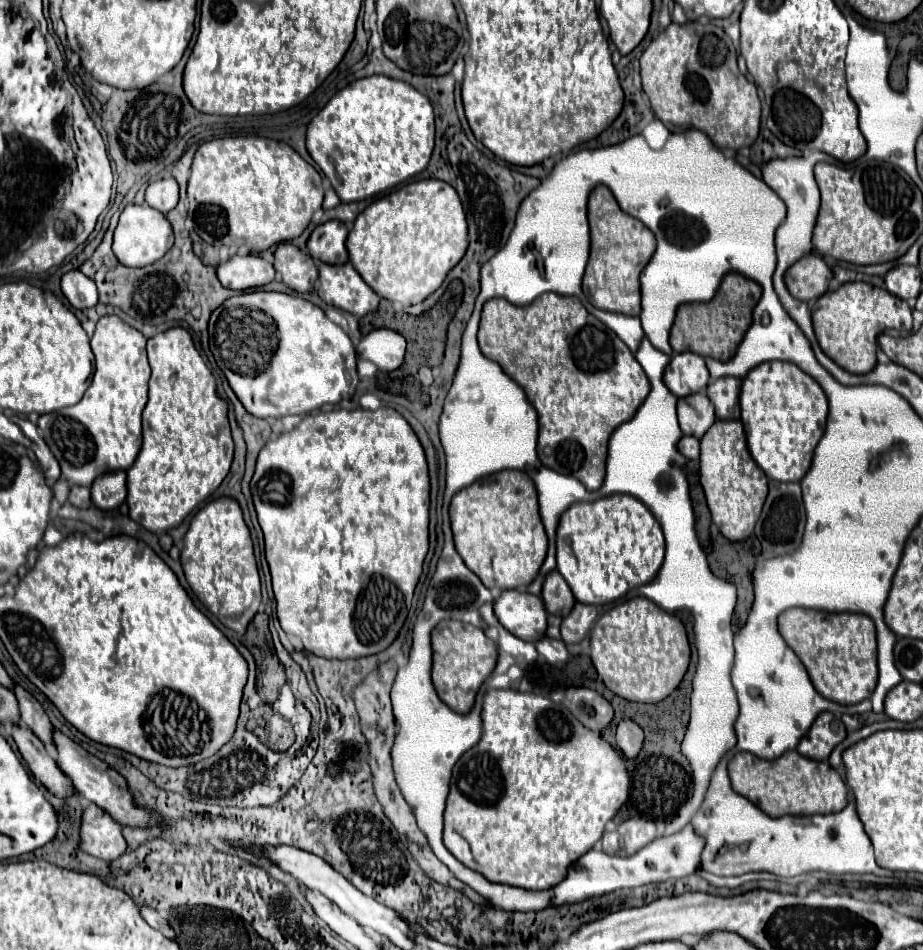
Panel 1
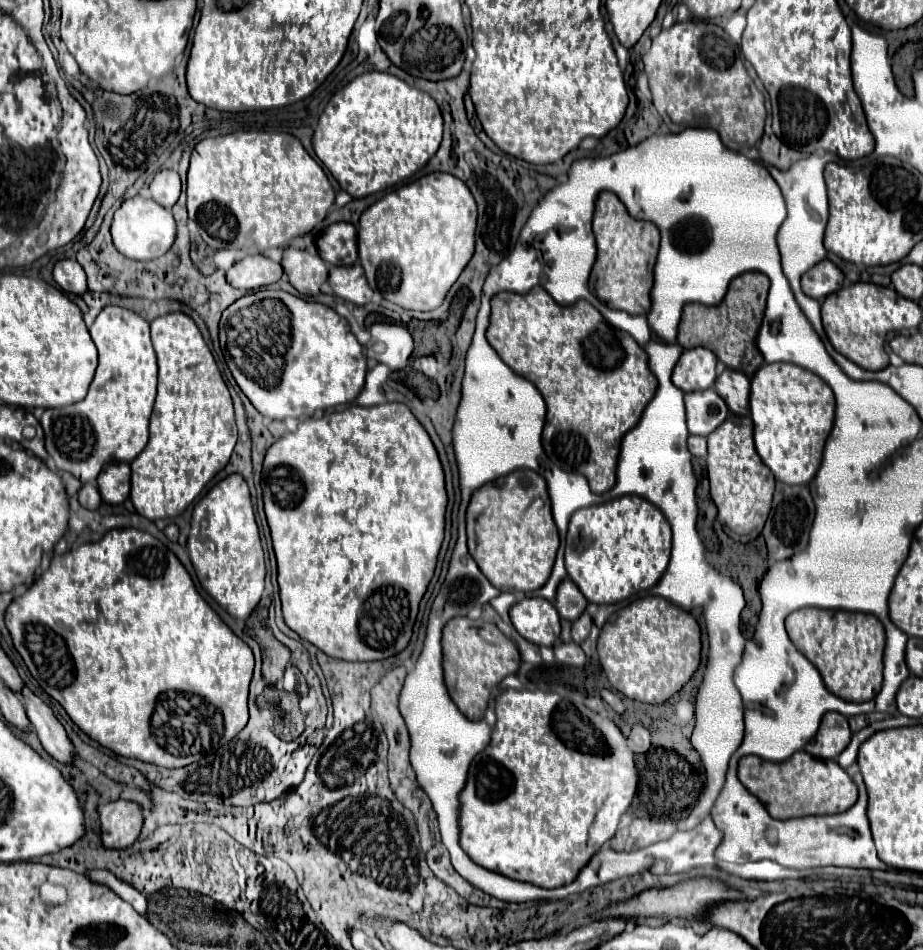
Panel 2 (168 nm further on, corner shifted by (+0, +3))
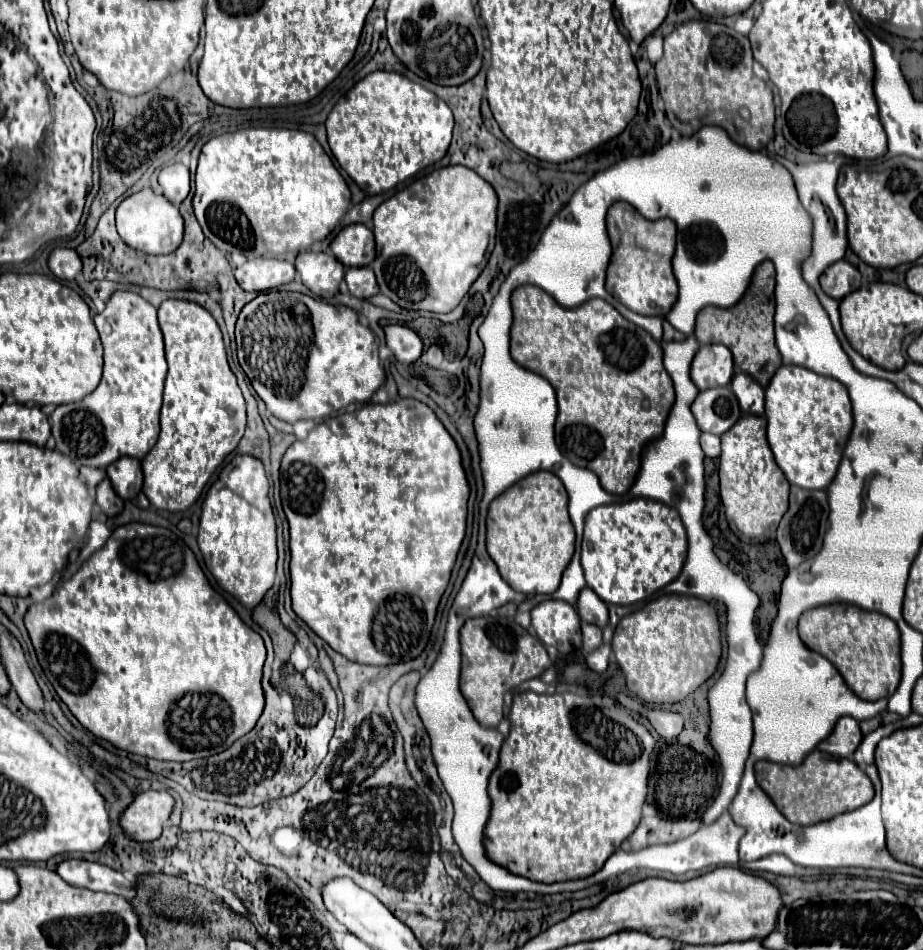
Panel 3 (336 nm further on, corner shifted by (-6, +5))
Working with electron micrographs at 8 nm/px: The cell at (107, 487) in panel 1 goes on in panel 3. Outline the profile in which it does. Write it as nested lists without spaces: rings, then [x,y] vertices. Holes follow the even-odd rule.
[[[118,459],[106,469],[114,491],[122,499],[134,499],[142,489],[142,467],[136,459]]]

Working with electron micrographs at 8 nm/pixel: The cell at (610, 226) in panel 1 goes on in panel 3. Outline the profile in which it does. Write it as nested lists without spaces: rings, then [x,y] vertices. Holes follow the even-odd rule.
[[[616,201],[606,215],[606,227],[608,227],[608,237],[612,243],[612,257],[608,265],[608,281],[612,283],[612,295],[632,309],[634,313],[640,315],[666,315],[670,307],[674,305],[678,297],[678,285],[672,275],[672,255],[674,255],[674,245],[676,245],[676,225],[670,219],[658,219],[658,221],[648,221],[644,219],[630,203],[626,201]]]

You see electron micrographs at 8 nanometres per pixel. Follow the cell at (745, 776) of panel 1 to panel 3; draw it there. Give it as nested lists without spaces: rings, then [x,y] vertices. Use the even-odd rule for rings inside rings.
[[[814,749],[800,765],[778,765],[772,761],[758,761],[754,765],[756,781],[782,811],[782,815],[794,825],[812,825],[824,819],[832,819],[840,813],[858,809],[872,801],[874,787],[866,773],[852,763],[852,759],[828,757]]]

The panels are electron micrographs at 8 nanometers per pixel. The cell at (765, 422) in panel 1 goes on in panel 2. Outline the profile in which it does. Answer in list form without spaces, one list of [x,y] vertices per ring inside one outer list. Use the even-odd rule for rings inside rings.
[[[766,363],[752,379],[750,391],[750,413],[754,421],[754,443],[762,461],[770,467],[776,481],[788,485],[808,485],[822,463],[822,453],[826,439],[834,425],[836,401],[832,389],[814,373],[794,365],[794,363]]]

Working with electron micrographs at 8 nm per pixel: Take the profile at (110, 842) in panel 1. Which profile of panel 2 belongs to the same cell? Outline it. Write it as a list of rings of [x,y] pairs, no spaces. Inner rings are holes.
[[[114,801],[98,807],[104,847],[124,849],[138,841],[144,823],[142,807],[132,801]]]

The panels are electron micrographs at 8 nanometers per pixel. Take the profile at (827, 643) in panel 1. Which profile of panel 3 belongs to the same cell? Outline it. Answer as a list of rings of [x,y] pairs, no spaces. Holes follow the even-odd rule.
[[[844,603],[822,605],[800,615],[798,633],[806,647],[824,655],[840,671],[860,699],[876,701],[896,691],[900,683],[900,631],[890,617]]]

